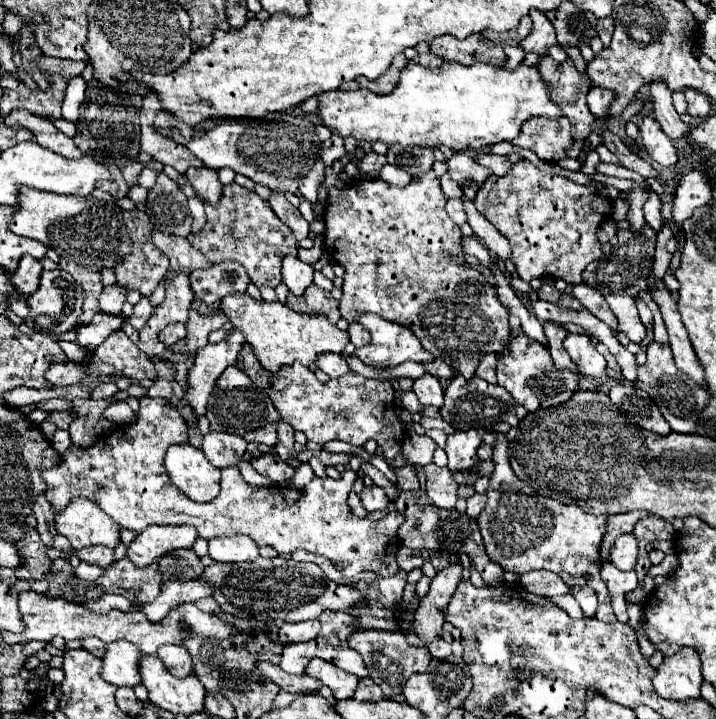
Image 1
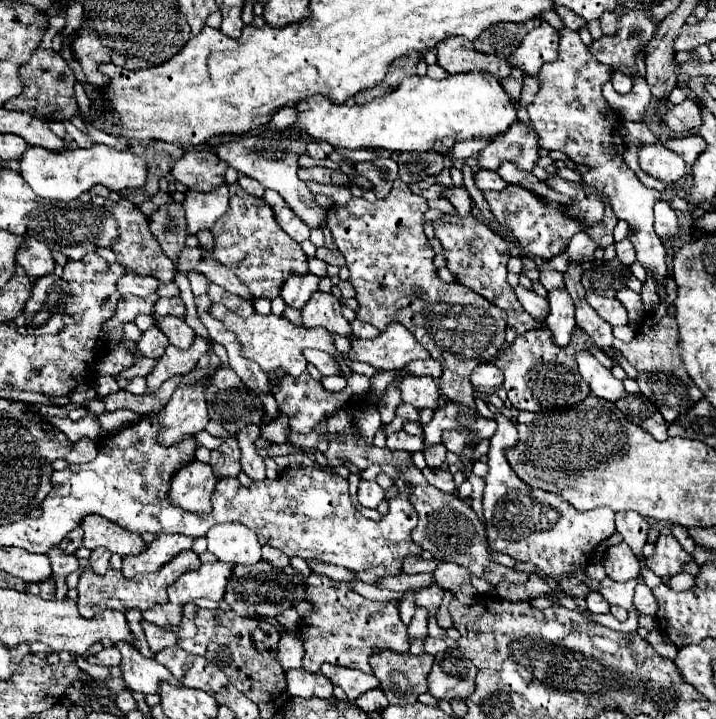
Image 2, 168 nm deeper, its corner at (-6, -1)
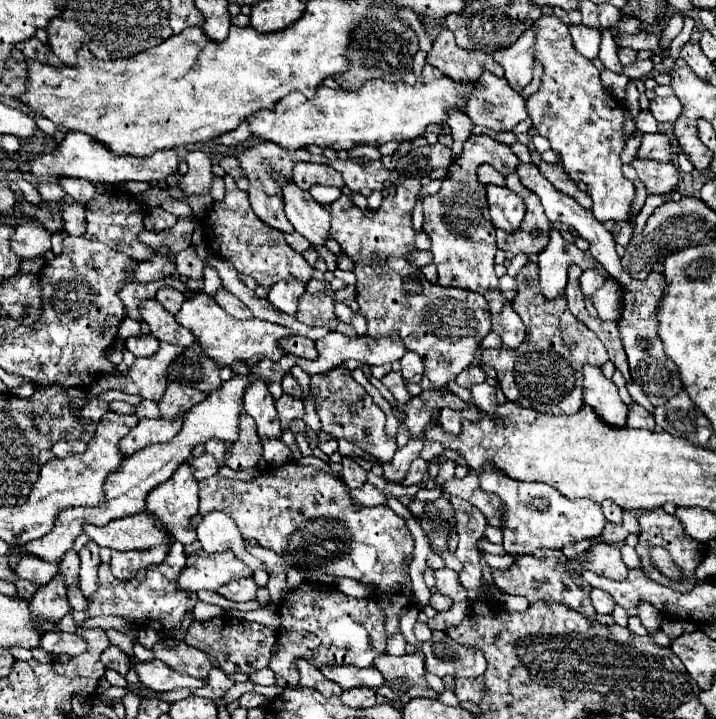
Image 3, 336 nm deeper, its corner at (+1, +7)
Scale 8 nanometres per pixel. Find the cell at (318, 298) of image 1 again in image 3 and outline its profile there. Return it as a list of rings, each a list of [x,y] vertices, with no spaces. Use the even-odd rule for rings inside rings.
[[[304,293],[300,299],[300,307],[298,307],[296,317],[298,317],[298,321],[302,321],[306,325],[322,325],[322,327],[338,331],[346,337],[358,337],[354,327],[340,323],[336,319],[334,301],[332,301],[332,297],[328,297],[324,293],[316,293],[316,295]]]

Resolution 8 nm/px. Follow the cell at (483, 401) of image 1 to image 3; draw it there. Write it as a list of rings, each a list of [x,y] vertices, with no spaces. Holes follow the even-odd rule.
[[[410,439],[402,449],[398,449],[394,459],[390,463],[382,465],[384,467],[384,479],[388,483],[402,483],[410,463],[420,455],[422,445],[424,445],[422,439]]]

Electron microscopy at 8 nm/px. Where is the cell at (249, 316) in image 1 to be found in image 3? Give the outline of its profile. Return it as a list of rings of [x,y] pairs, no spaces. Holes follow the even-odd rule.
[[[196,293],[196,297],[190,297],[182,303],[182,309],[174,315],[174,319],[182,325],[188,327],[194,337],[198,347],[204,351],[206,357],[210,357],[218,367],[228,367],[234,361],[244,361],[250,359],[254,355],[262,355],[268,359],[278,361],[284,351],[280,349],[278,341],[282,337],[288,337],[290,331],[282,325],[274,325],[274,323],[266,323],[260,319],[250,319],[250,321],[240,321],[234,319],[232,315],[228,315],[216,301],[214,297],[206,295],[206,293]]]

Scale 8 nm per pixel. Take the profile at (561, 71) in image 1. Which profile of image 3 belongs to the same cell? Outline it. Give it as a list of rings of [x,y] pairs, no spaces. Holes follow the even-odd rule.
[[[542,15],[534,23],[532,31],[536,35],[534,57],[544,67],[540,89],[526,99],[526,109],[528,109],[528,115],[532,117],[534,127],[540,131],[542,137],[546,137],[550,141],[550,147],[560,155],[558,165],[564,169],[564,173],[574,183],[586,185],[586,193],[592,197],[592,213],[596,219],[602,223],[610,221],[610,219],[612,221],[628,219],[632,215],[630,203],[634,197],[634,183],[622,175],[620,153],[622,153],[622,147],[626,145],[626,137],[622,133],[624,121],[626,121],[622,103],[618,99],[614,99],[604,89],[604,85],[600,83],[600,71],[592,65],[592,61],[578,55],[578,51],[574,51],[574,43],[570,39],[570,31],[568,31],[566,23],[562,23],[556,15],[552,15],[552,17]]]

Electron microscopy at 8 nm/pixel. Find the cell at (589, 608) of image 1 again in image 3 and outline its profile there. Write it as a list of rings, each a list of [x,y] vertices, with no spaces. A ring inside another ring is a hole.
[[[592,589],[592,593],[590,593],[590,597],[592,597],[592,603],[594,603],[594,607],[596,607],[596,611],[600,613],[600,615],[610,615],[612,611],[614,611],[614,599],[612,599],[612,595],[606,595],[606,591],[602,591],[602,589]]]

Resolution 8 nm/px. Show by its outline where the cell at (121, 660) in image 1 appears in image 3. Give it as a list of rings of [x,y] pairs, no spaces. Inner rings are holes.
[[[154,659],[150,663],[138,661],[136,671],[138,671],[140,683],[144,683],[146,687],[160,691],[160,693],[180,689],[180,687],[204,687],[208,683],[206,679],[194,679],[190,675],[178,675],[176,671],[170,671],[170,667],[166,667],[158,659]]]

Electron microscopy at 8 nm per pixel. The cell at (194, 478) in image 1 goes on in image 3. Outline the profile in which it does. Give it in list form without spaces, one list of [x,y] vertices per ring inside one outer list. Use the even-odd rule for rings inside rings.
[[[182,463],[166,483],[160,483],[154,491],[150,491],[150,495],[146,495],[146,511],[166,527],[174,541],[180,541],[182,545],[196,541],[196,527],[190,519],[198,513],[198,483],[190,473],[188,463]]]

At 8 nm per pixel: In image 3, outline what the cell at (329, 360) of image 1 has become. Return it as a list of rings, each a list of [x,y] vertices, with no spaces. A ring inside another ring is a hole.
[[[288,335],[286,339],[280,341],[280,347],[286,353],[292,353],[296,357],[304,357],[304,359],[316,359],[318,351],[314,349],[314,341],[306,339],[306,337],[298,337],[298,335]]]

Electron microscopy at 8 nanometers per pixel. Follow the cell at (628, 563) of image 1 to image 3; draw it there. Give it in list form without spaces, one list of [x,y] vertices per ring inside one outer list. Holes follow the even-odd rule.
[[[596,543],[592,549],[570,557],[566,561],[566,569],[572,573],[592,571],[598,575],[604,575],[612,581],[622,581],[628,575],[628,567],[622,561],[620,549],[608,543]]]

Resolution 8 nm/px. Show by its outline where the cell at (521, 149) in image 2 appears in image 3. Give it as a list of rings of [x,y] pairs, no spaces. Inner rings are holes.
[[[472,135],[464,143],[462,155],[448,167],[446,179],[436,195],[422,199],[424,209],[424,231],[432,241],[434,265],[438,269],[438,285],[460,287],[480,293],[490,303],[492,331],[500,335],[502,347],[518,349],[526,329],[518,319],[518,313],[498,291],[498,277],[494,275],[494,253],[496,253],[496,229],[490,223],[490,213],[484,185],[478,183],[477,169],[484,163],[500,167],[502,173],[510,173],[518,165],[518,157],[508,145],[498,143],[488,135]]]

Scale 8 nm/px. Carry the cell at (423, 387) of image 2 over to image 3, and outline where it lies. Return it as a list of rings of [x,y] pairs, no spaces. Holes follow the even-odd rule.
[[[390,371],[390,373],[384,375],[380,381],[388,387],[388,391],[394,395],[394,399],[396,399],[400,405],[404,405],[404,403],[410,401],[412,395],[406,391],[406,381],[402,379],[400,371]]]

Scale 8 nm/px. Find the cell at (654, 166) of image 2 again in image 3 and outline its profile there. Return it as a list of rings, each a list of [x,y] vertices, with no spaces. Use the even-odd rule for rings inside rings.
[[[632,159],[630,165],[638,171],[638,179],[644,183],[648,195],[666,195],[676,187],[680,179],[678,169],[670,161],[656,163],[650,159]]]

